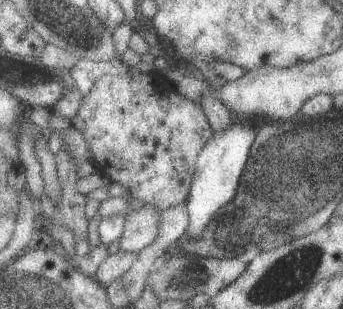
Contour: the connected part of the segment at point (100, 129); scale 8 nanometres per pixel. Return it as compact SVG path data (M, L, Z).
M109 69L85 96L84 106L74 120L74 126L88 142L98 172L129 188L134 197L156 204L162 211L189 202L195 176L199 172L199 155L216 136L203 103L180 94L177 85L162 73L119 74Z

